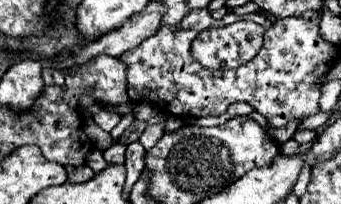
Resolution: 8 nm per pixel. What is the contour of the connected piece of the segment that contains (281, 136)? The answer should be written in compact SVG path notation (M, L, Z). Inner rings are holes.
M291 122L287 128L279 128L279 130L273 130L273 138L279 142L279 144L283 144L283 142L287 142L289 138L293 138L293 132L297 130L297 122Z

